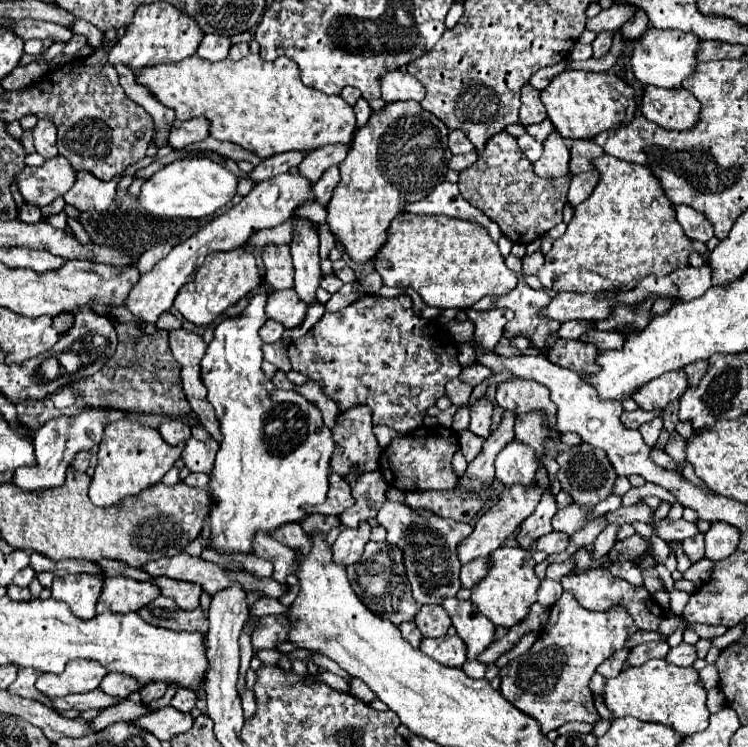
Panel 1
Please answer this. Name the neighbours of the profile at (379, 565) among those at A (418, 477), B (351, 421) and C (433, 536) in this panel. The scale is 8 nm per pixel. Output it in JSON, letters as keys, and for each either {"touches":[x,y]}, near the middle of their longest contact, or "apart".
{"A":"apart","B":"apart","C":{"touches":[405,570]}}

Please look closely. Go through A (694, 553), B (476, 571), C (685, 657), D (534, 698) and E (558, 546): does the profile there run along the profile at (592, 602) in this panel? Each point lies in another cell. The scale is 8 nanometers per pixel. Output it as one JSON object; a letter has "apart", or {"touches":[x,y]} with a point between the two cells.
{"A":"apart","B":"apart","C":"apart","D":{"touches":[604,610]},"E":"apart"}

